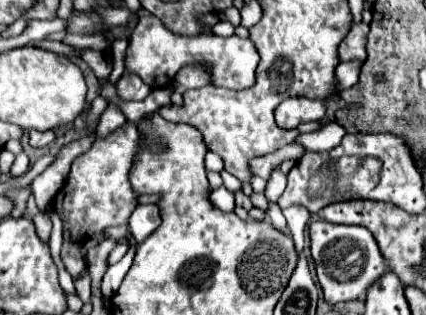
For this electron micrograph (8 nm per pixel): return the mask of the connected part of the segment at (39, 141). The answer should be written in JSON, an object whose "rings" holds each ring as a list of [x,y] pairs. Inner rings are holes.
{"rings":[[[32,129],[30,131],[30,145],[32,147],[44,147],[44,145],[48,145],[50,141],[54,141],[54,137],[56,137],[56,133],[54,131],[36,131],[36,129]]]}

